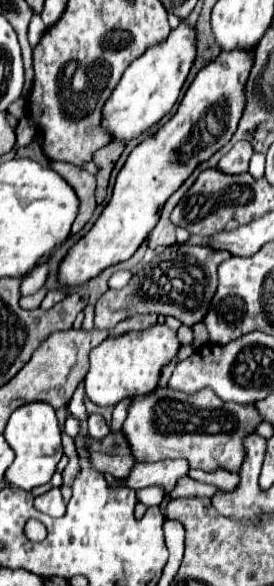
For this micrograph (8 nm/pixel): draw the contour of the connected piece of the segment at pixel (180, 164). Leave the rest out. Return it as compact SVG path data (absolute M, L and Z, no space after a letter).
M255 49L221 51L215 61L211 61L209 65L205 65L197 73L197 77L193 79L191 87L187 89L183 101L179 103L179 111L155 135L151 135L145 141L141 141L141 145L137 145L129 153L123 169L117 175L111 201L107 203L107 207L103 209L101 217L91 227L91 231L85 237L81 237L71 247L71 251L67 253L67 257L63 259L61 269L59 269L61 283L65 283L65 285L81 285L81 283L87 283L89 279L97 277L103 269L107 269L111 265L117 265L121 261L127 261L139 249L139 245L145 241L145 237L157 225L165 201L185 183L185 179L193 173L193 169L199 163L207 161L211 155L215 155L223 145L227 145L231 141L233 133L237 131L239 119L243 115L245 103L247 103L243 91L245 91L245 83L247 83L249 71L253 67L253 59L255 59Z

